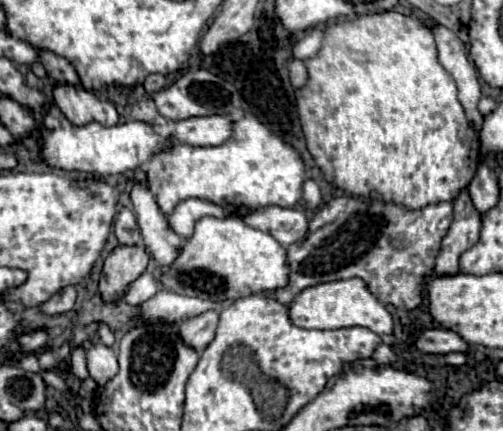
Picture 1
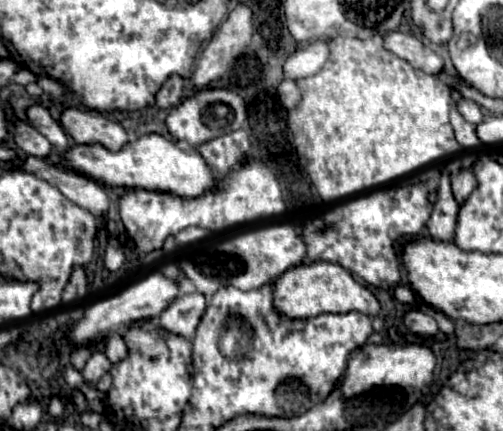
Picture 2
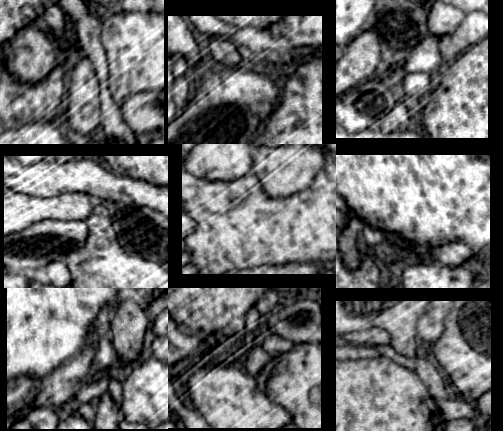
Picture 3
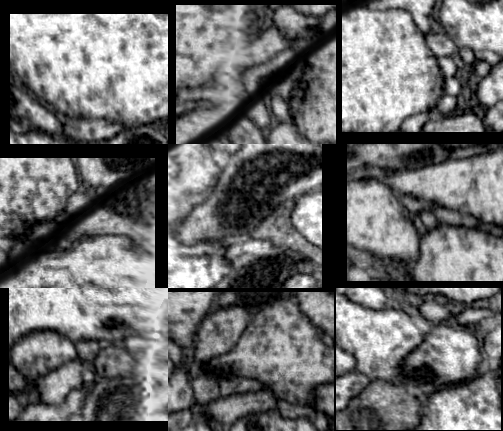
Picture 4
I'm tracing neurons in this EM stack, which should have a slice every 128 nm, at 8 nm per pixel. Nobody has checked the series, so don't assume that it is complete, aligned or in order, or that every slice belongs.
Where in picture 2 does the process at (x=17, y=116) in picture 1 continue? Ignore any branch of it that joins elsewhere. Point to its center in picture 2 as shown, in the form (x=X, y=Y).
(x=31, y=141)

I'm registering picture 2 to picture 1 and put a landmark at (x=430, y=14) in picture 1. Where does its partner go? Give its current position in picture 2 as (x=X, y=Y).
(x=423, y=29)

